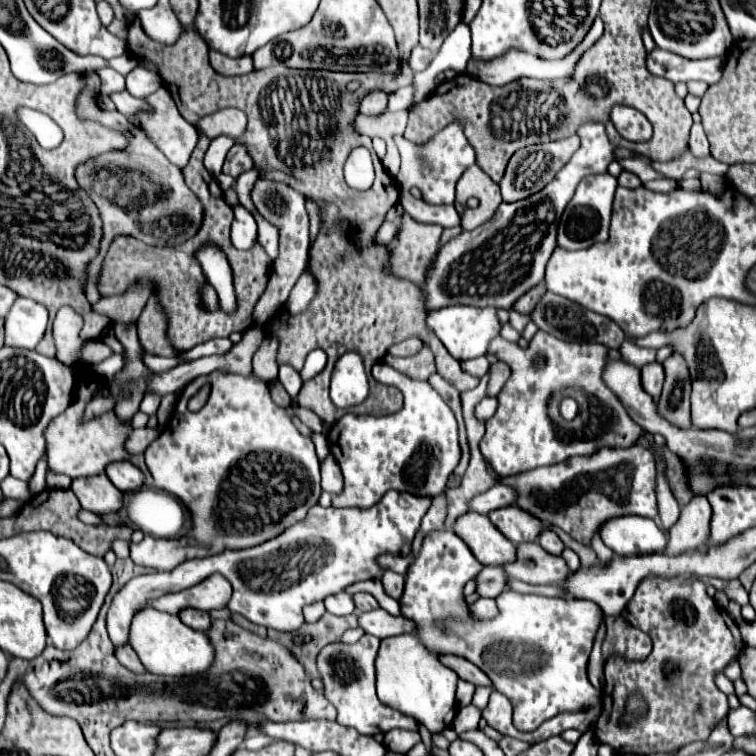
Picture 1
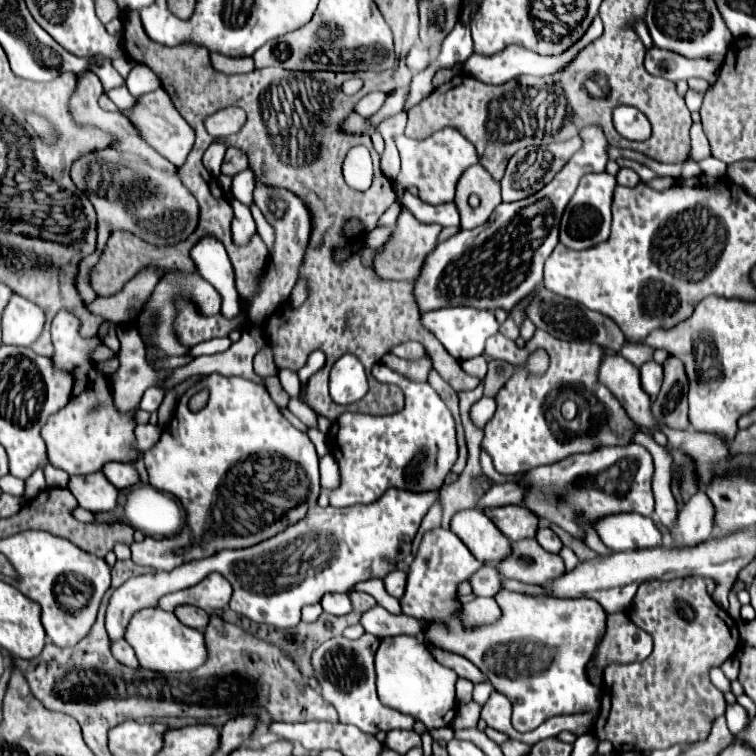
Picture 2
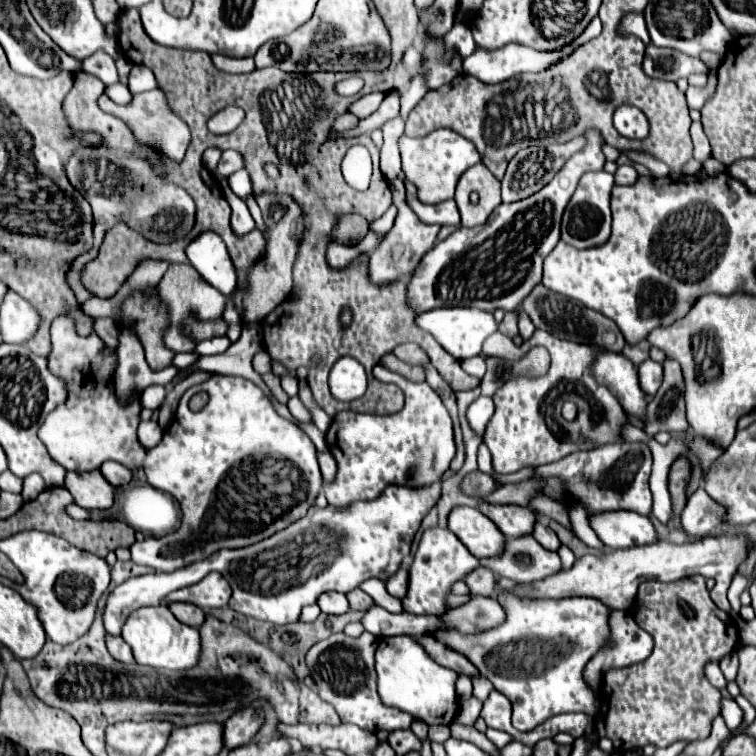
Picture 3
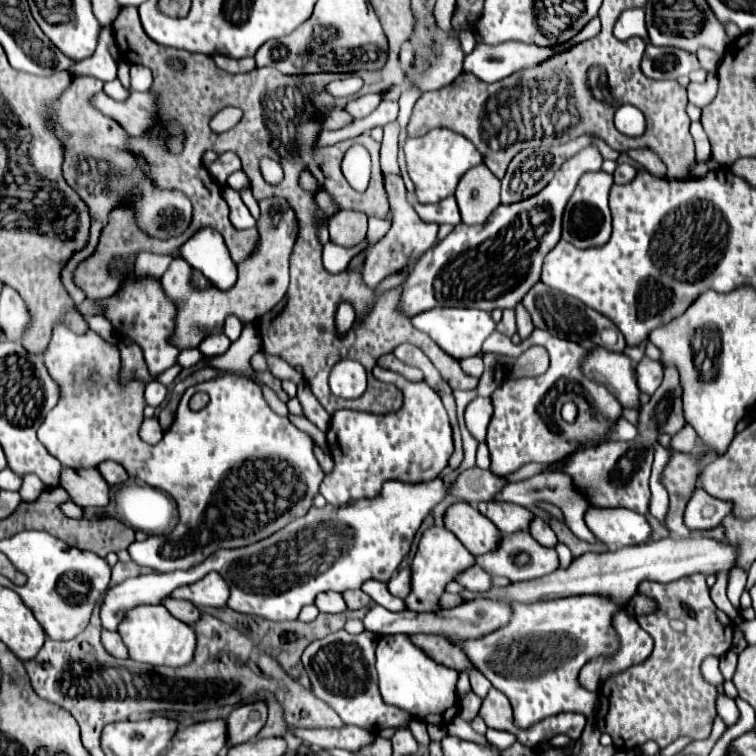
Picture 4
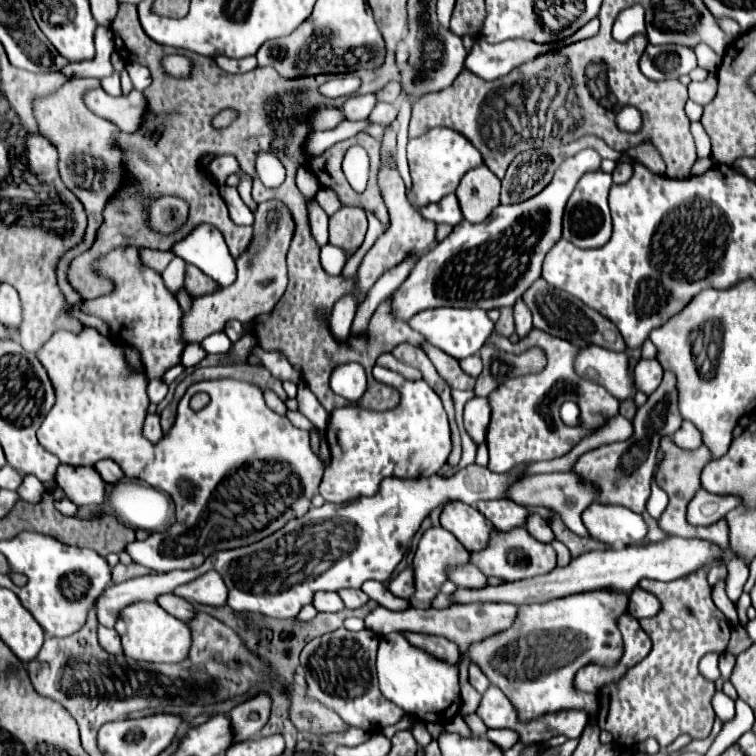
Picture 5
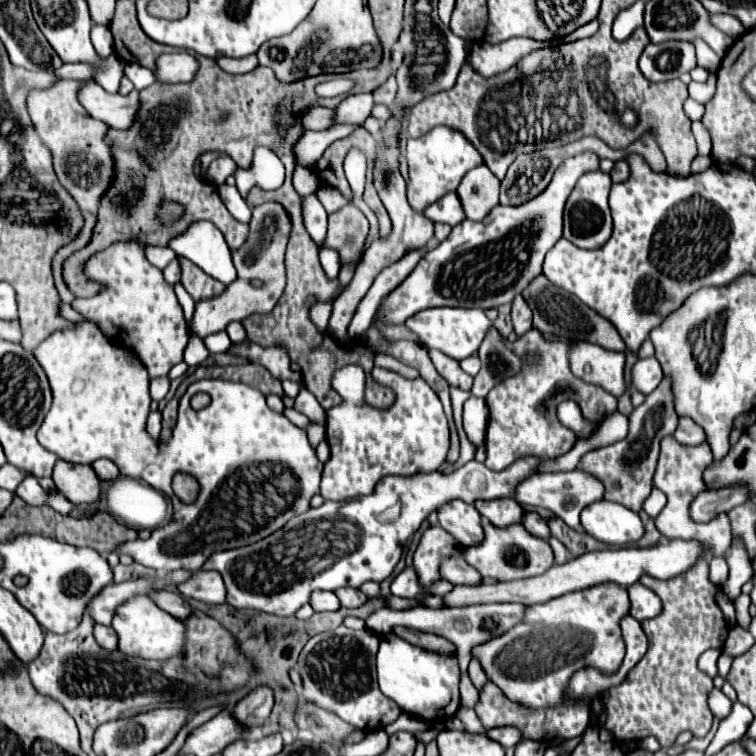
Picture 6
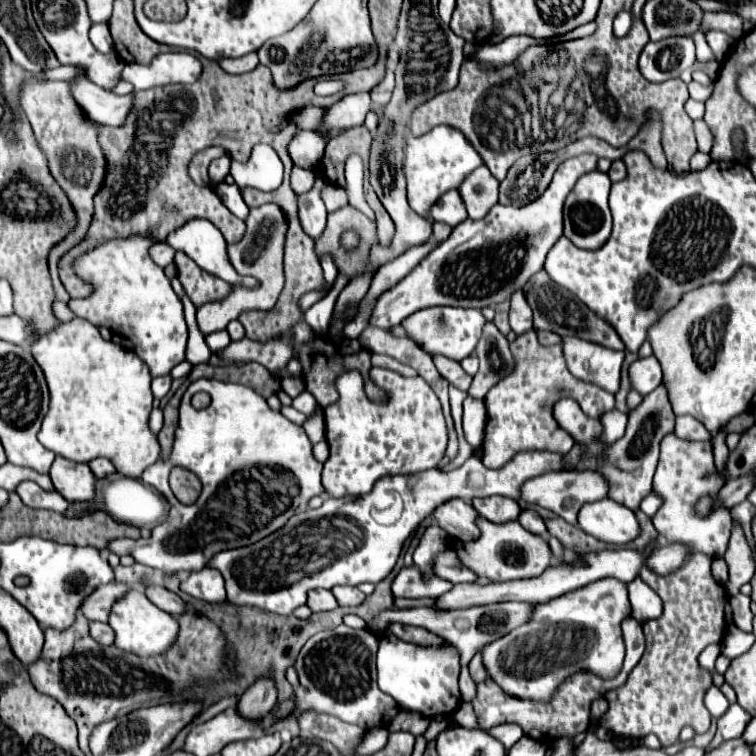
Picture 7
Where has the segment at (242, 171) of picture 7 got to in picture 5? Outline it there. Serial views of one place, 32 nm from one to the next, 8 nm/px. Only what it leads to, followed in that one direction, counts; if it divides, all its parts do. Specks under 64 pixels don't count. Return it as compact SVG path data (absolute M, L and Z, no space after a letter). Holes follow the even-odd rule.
M262 150L256 154L256 174L260 182L268 188L280 186L285 179L285 169L282 162L276 158L276 154ZM240 172L240 182L238 182L238 192L240 192L240 196L242 196L242 200L248 204L248 208L254 212L256 210L256 204L254 204L254 200L250 198L250 188L252 188L252 182L254 182L254 178L250 176L250 174L244 174L244 172Z

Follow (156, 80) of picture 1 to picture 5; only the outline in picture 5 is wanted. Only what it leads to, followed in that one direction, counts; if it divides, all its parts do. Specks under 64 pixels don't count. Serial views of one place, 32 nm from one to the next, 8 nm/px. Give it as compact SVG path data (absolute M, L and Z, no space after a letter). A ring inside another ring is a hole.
M128 62L128 64L126 64L126 72L128 72L134 88L140 90L140 92L152 84L152 74L150 74L150 70L144 68L144 66L140 66L140 64Z

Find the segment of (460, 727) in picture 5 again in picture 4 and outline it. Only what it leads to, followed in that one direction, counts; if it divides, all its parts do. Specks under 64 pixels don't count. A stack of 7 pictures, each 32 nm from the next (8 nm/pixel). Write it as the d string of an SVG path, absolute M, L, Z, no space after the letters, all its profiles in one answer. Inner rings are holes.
M456 716L448 726L446 726L446 730L450 735L456 736L463 740L473 741L473 742L486 742L486 738L482 736L482 734L476 734L472 728L470 728L470 724L468 722L464 722L460 716Z

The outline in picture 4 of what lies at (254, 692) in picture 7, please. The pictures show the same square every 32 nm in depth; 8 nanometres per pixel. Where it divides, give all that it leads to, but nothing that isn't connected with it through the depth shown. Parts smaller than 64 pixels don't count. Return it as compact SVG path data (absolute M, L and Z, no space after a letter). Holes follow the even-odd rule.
M254 702L238 706L228 716L228 740L230 746L242 744L252 740L268 718L268 704L266 702Z

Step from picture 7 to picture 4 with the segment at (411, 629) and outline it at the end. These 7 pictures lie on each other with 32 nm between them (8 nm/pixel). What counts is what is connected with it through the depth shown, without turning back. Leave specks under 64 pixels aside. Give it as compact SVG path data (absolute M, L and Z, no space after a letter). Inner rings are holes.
M414 634L414 636L408 636L416 646L420 646L430 658L434 658L436 662L444 664L444 666L450 666L454 670L470 670L470 662L468 658L464 656L464 652L454 644L450 642L448 638L444 636L434 636L434 634Z

